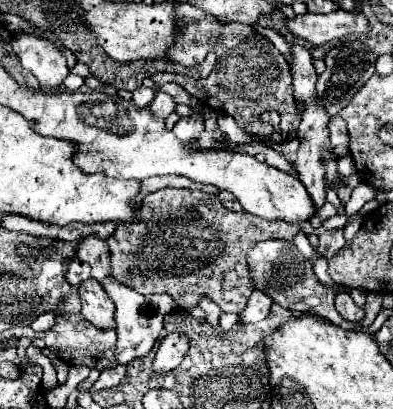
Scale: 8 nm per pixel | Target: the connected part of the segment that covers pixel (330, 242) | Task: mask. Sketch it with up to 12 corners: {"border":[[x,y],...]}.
{"border":[[344,227],[320,235],[320,253],[330,259],[346,245]]}

